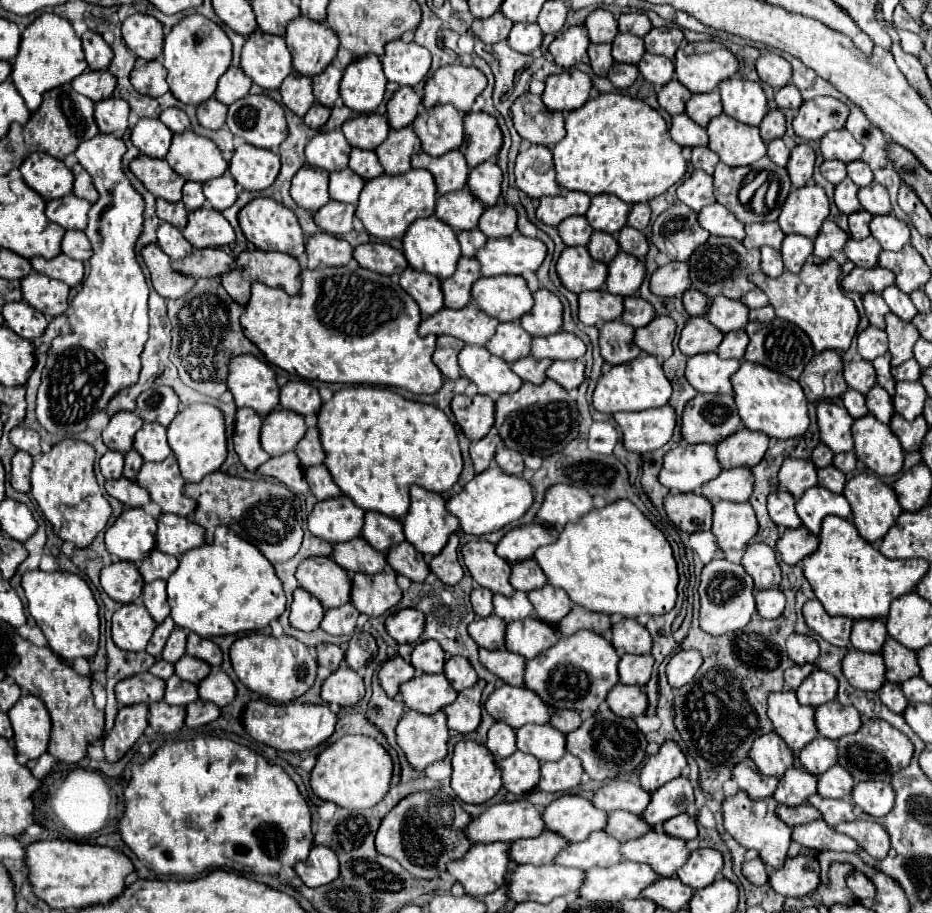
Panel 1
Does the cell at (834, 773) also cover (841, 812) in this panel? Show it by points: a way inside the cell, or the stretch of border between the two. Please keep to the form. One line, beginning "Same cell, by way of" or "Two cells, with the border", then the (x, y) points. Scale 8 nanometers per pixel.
Two cells, with the border (817, 793), (825, 798), (848, 800), (851, 802)

